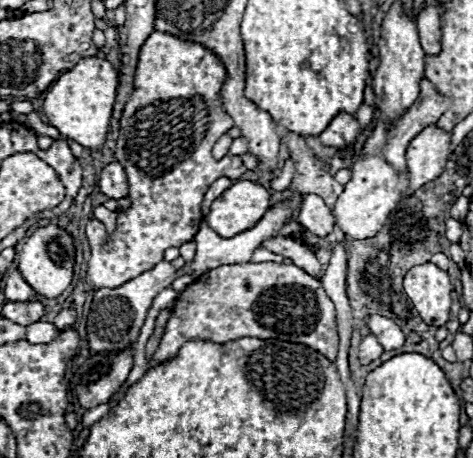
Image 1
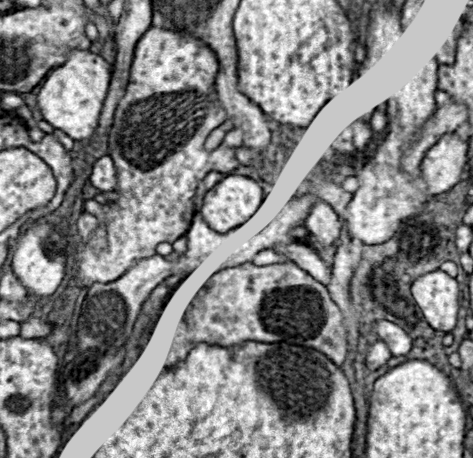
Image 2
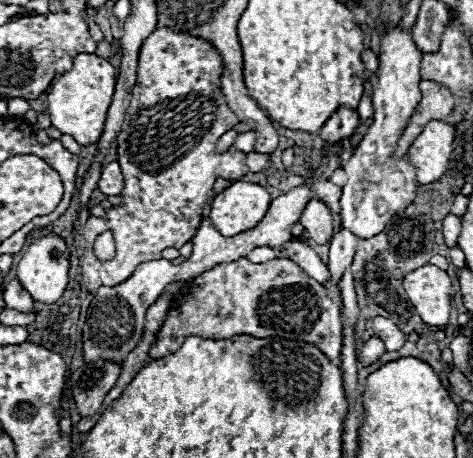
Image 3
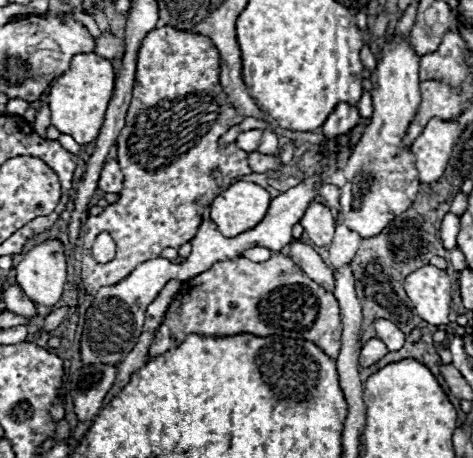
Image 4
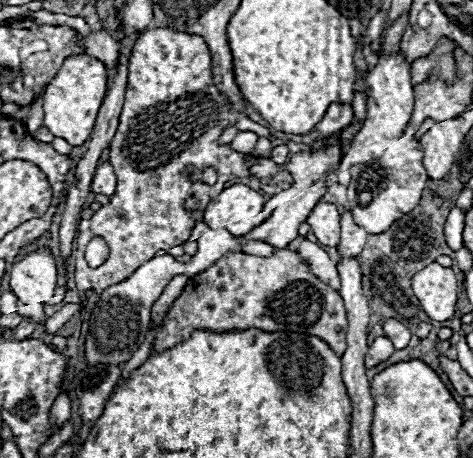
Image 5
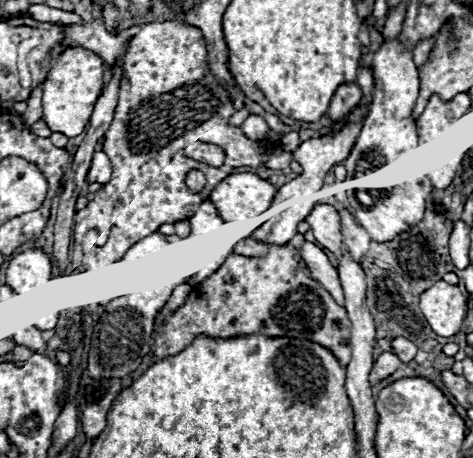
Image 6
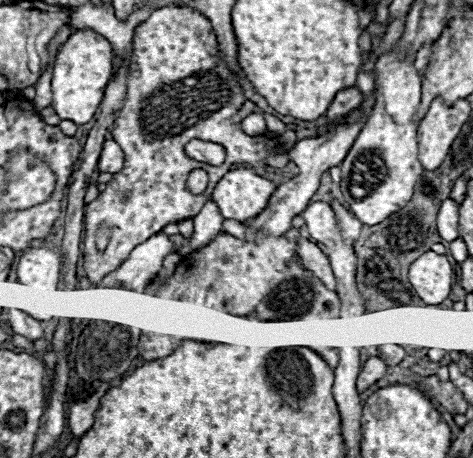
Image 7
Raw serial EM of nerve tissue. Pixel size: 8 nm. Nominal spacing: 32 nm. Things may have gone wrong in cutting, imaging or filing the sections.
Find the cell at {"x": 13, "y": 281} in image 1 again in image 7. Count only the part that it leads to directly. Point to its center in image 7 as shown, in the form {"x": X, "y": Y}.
{"x": 23, "y": 326}

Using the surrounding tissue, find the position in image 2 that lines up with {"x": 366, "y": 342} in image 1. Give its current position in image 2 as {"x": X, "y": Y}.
{"x": 373, "y": 347}

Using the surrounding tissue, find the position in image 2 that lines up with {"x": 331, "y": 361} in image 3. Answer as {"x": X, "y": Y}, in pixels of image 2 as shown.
{"x": 338, "y": 366}

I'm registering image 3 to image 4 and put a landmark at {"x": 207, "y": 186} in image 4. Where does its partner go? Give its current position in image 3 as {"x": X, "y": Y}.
{"x": 207, "y": 186}

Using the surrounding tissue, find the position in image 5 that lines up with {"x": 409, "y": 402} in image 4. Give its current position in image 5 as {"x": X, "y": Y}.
{"x": 415, "y": 399}

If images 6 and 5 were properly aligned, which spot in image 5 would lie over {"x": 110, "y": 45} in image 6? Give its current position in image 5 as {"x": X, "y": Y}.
{"x": 112, "y": 50}

